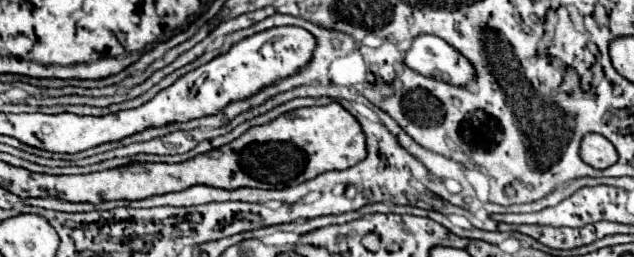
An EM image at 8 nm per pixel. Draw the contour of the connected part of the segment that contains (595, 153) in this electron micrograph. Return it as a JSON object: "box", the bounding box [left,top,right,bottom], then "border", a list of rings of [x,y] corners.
{"box":[580,132,618,170],"border":[[[590,132],[580,142],[580,158],[598,170],[604,170],[618,160],[618,152],[602,134]]]}

